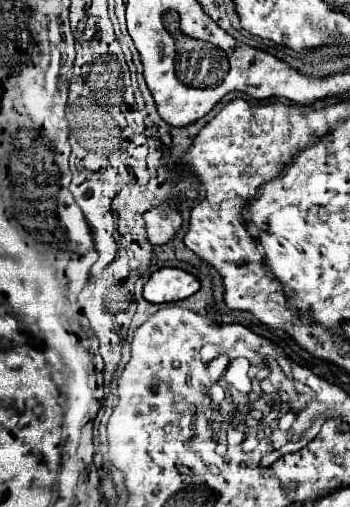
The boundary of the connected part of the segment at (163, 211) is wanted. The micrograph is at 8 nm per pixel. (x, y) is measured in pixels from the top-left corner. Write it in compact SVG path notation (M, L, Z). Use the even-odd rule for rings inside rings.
M169 206L151 208L143 214L143 218L145 218L147 242L153 246L167 244L175 236L175 232L181 228L179 212L169 208Z

